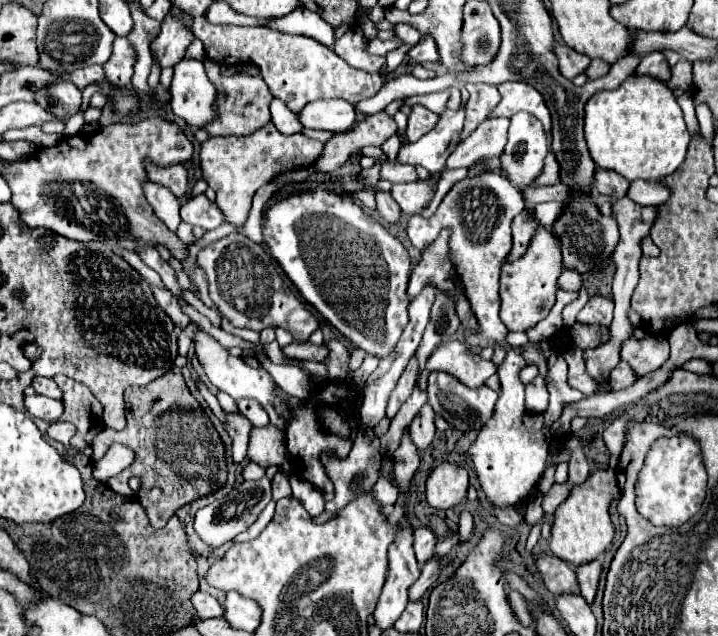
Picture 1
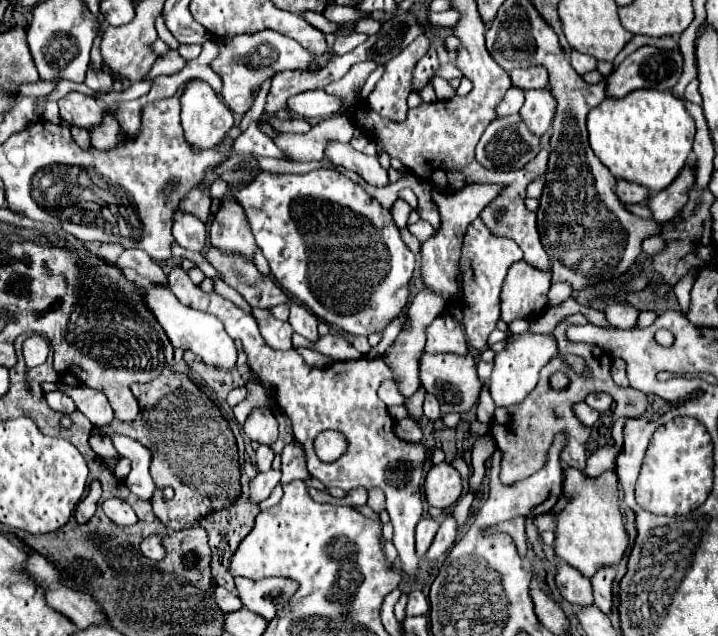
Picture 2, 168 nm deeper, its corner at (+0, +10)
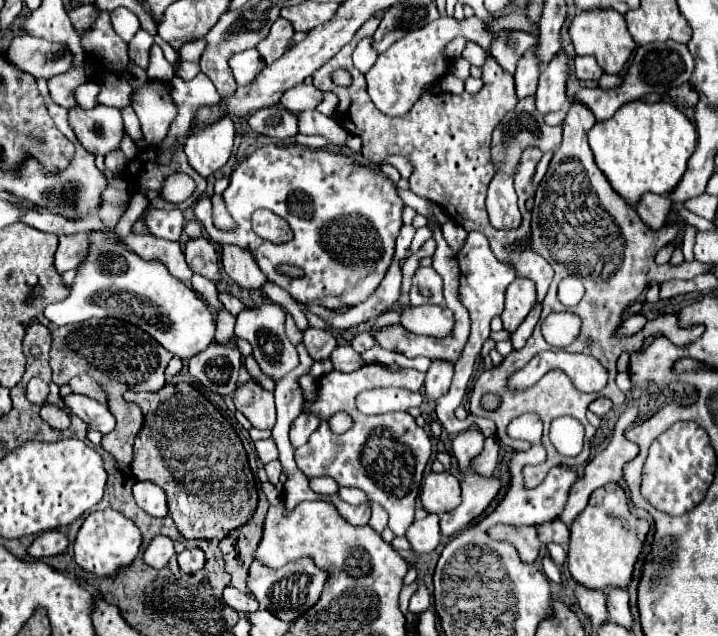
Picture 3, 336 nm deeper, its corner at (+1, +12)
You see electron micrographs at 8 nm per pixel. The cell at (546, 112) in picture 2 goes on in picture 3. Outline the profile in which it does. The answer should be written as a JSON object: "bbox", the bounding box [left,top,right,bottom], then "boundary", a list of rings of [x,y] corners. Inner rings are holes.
{"bbox":[536,54,568,116],"boundary":[[[564,54],[552,58],[548,66],[540,72],[540,82],[536,90],[536,110],[546,116],[550,112],[558,112],[566,100],[566,80],[568,80],[568,60]]]}

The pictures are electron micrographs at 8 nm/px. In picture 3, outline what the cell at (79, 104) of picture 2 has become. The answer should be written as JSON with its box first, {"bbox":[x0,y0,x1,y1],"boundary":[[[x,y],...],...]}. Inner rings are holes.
{"bbox":[68,104,124,156],"boundary":[[[98,104],[96,108],[82,110],[76,106],[68,110],[68,122],[88,152],[106,156],[108,152],[120,148],[124,124],[118,108]]]}

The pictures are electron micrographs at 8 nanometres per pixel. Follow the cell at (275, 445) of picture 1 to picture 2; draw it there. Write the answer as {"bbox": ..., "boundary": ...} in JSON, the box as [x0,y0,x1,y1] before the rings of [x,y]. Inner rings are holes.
{"bbox":[243,406,277,444],"boundary":[[[265,406],[255,408],[249,414],[243,430],[251,440],[257,440],[259,444],[273,444],[277,440],[277,418]]]}

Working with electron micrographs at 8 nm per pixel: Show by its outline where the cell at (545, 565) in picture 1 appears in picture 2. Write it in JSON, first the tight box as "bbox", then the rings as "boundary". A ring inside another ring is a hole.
{"bbox":[555,562,593,608],"boundary":[[[561,562],[557,566],[557,576],[555,576],[557,588],[561,592],[561,596],[571,602],[577,608],[585,608],[585,606],[593,606],[593,586],[591,580],[585,578],[583,574],[579,574],[579,570],[573,570],[573,566],[569,568],[565,562]]]}

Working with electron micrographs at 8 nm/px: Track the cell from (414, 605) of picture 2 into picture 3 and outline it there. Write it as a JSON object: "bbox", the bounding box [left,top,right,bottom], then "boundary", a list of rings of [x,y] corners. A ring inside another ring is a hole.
{"bbox":[410,586,432,614],"boundary":[[[420,586],[420,588],[412,594],[412,598],[410,598],[410,612],[412,612],[412,614],[420,614],[420,612],[428,610],[430,604],[432,604],[430,592],[428,592],[424,586]]]}

